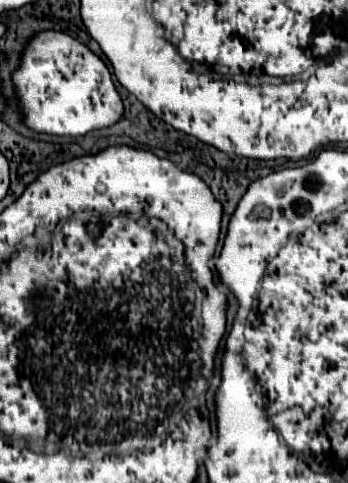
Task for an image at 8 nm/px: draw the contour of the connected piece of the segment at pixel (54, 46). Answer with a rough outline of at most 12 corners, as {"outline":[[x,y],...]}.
{"outline":[[60,31],[30,41],[14,85],[26,125],[84,135],[122,99],[102,59]]}

